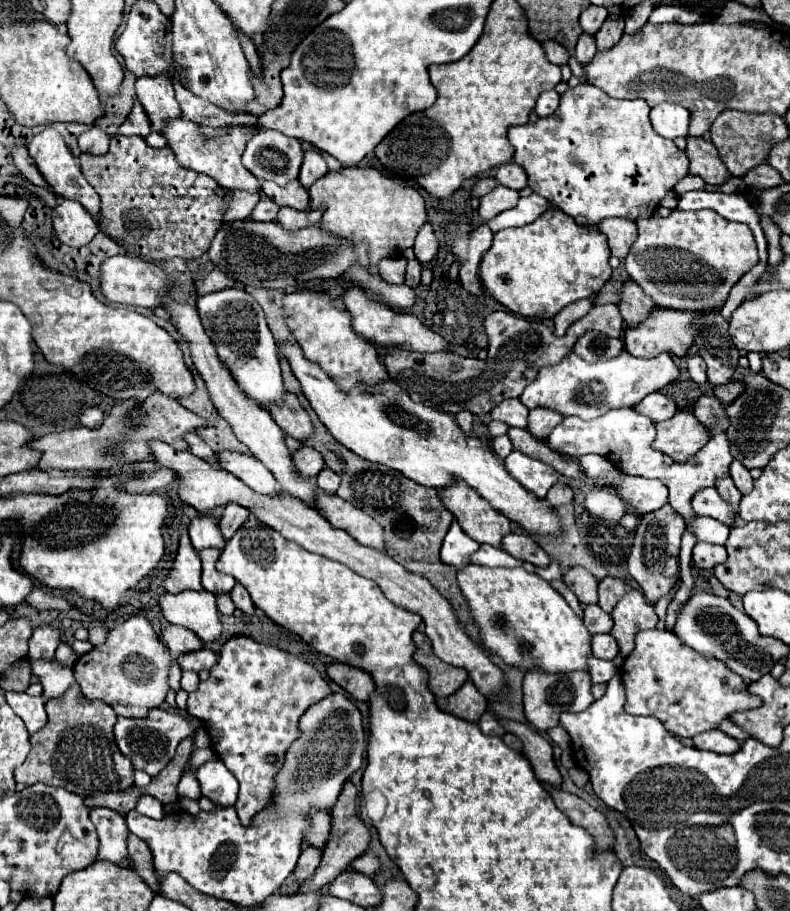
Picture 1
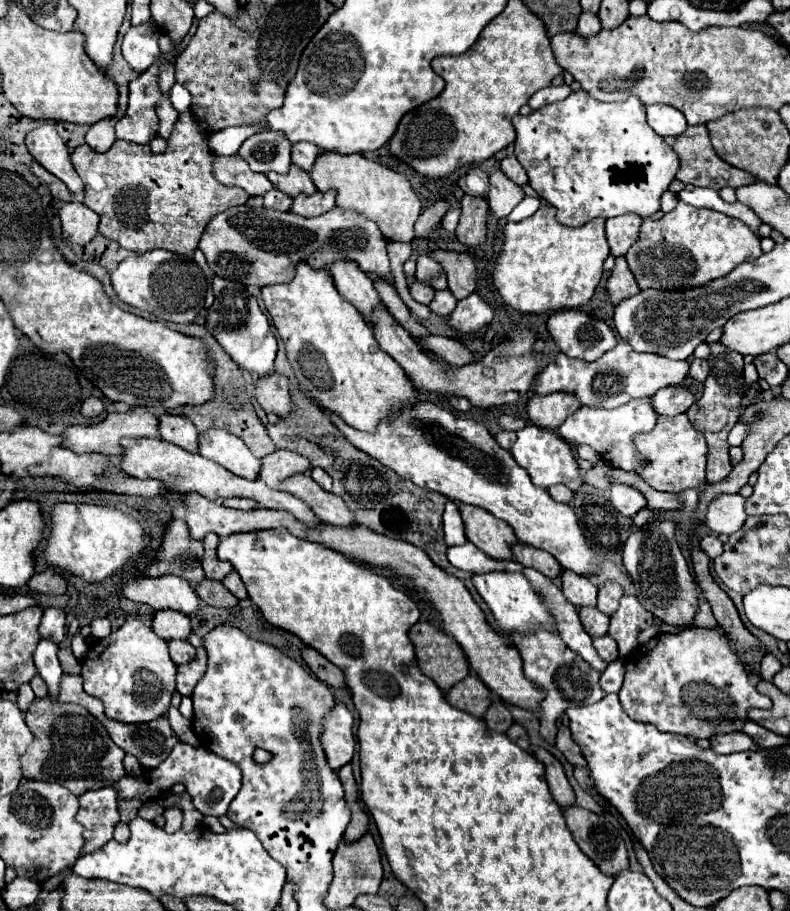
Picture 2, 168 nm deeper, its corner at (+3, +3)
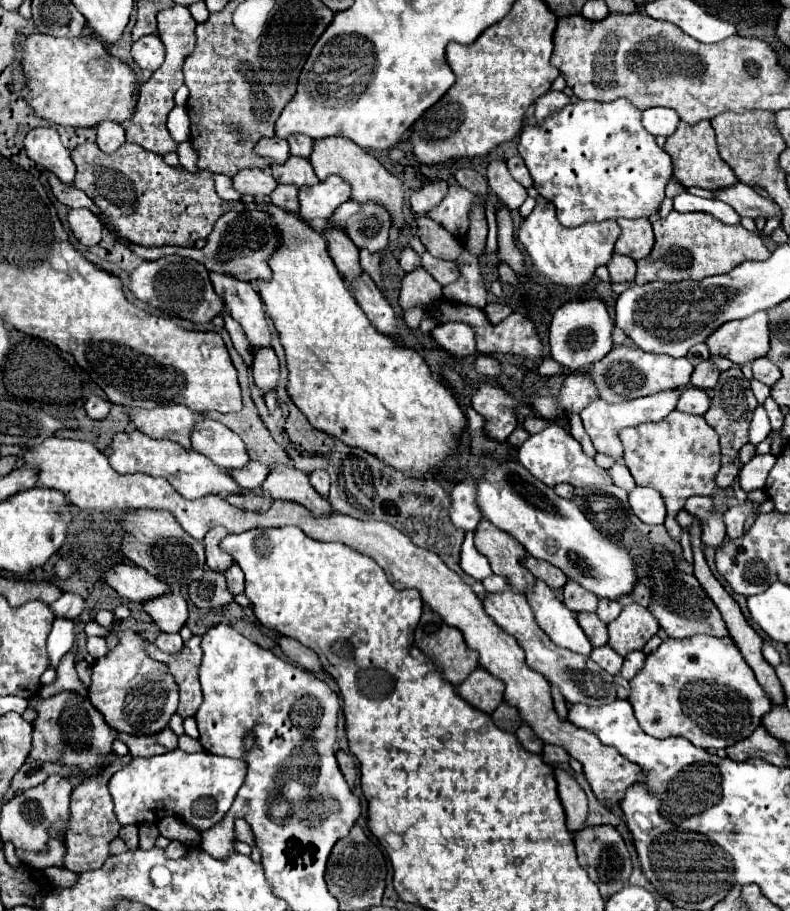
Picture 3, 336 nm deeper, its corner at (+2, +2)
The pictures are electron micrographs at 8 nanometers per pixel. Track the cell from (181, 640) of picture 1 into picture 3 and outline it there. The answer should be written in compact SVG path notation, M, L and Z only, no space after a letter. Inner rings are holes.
M163 594L143 602L145 612L155 620L161 632L179 632L187 622L187 602L181 594Z

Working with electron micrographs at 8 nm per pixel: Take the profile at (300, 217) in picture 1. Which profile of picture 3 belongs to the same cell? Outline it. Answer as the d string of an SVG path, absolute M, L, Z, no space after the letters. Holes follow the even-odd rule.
M329 176L323 182L299 188L299 214L305 222L327 220L337 210L337 206L341 206L349 198L351 186L341 176Z

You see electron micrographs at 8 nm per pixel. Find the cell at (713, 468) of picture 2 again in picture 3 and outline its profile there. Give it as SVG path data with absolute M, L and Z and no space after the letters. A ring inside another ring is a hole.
M733 368L733 370L727 370L727 372L721 372L721 378L719 378L719 384L715 386L713 390L713 406L707 410L705 414L705 420L709 422L709 426L713 426L713 430L719 434L721 438L721 454L723 454L723 460L721 460L721 470L717 474L717 486L719 488L727 488L735 482L739 470L741 470L741 462L739 462L739 450L741 446L745 446L749 442L749 424L751 424L751 418L753 418L753 412L755 408L759 406L753 392L751 392L751 386L749 386L749 380L743 376L743 372L739 368Z

